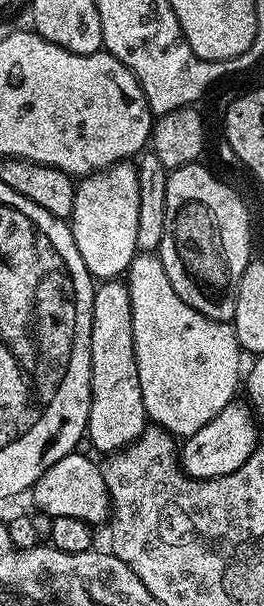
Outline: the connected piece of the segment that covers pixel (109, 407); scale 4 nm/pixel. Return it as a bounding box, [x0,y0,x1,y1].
[86,278,147,453]

